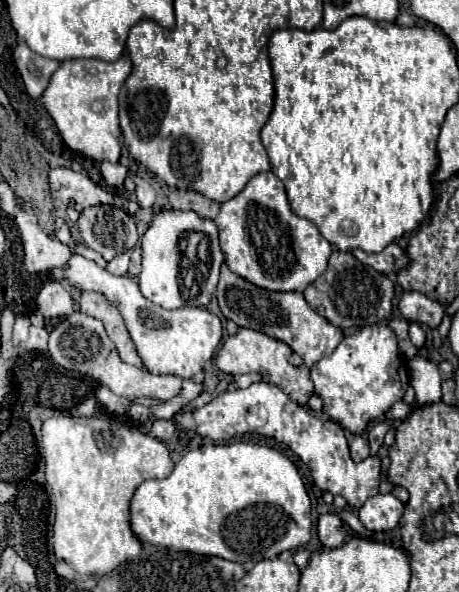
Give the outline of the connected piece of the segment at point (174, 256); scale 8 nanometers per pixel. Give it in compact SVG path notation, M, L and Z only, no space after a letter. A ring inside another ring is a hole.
M161 207L153 215L153 221L141 239L141 249L143 249L143 269L139 273L139 287L149 301L163 309L207 307L217 289L219 269L225 261L225 253L221 253L219 233L213 219L201 217L199 213L193 211ZM189 231L203 231L207 235L205 239L209 241L209 249L205 249L207 257L201 257L199 265L185 261L185 255L179 249L179 239Z

